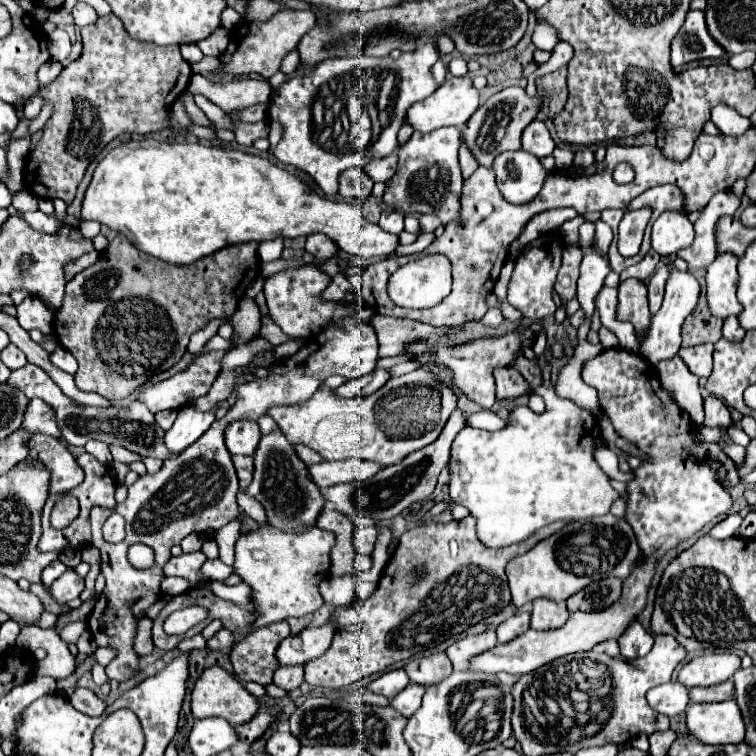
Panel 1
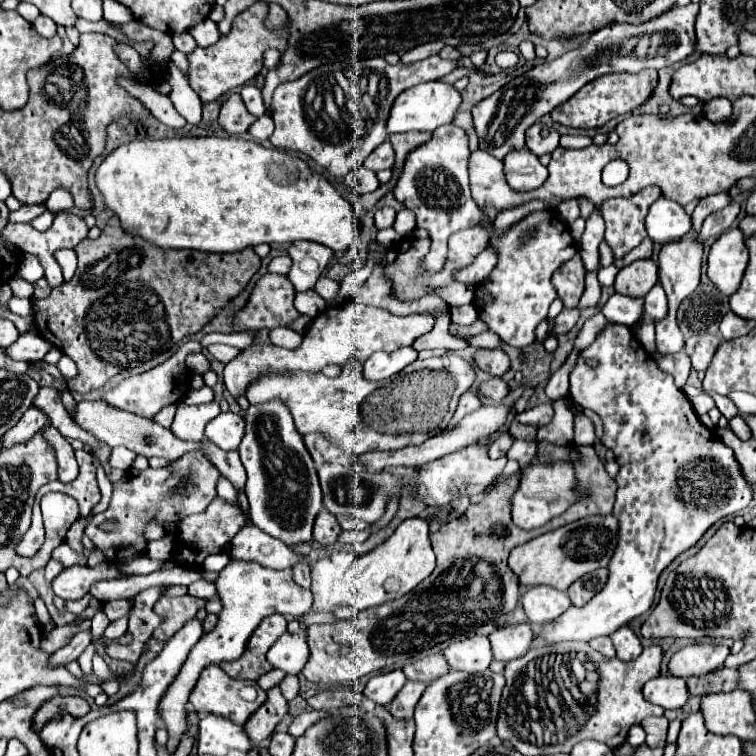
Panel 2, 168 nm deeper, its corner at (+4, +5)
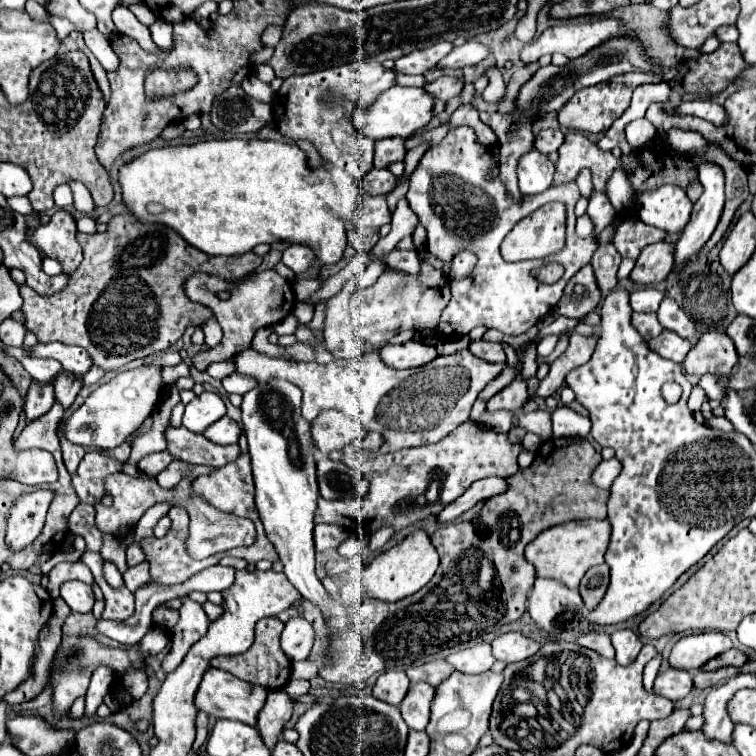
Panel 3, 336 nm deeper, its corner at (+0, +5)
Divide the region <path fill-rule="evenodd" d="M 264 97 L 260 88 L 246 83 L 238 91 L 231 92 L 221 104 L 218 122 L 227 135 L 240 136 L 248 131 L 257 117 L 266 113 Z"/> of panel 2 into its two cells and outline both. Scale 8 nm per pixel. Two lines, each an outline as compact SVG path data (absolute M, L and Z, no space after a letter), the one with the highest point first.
M246 83L238 92L246 105L246 109L254 116L259 117L267 112L264 107L264 97L260 88L257 88L254 84Z
M238 91L231 92L227 101L221 104L218 122L227 135L240 136L248 131L257 117L246 109Z

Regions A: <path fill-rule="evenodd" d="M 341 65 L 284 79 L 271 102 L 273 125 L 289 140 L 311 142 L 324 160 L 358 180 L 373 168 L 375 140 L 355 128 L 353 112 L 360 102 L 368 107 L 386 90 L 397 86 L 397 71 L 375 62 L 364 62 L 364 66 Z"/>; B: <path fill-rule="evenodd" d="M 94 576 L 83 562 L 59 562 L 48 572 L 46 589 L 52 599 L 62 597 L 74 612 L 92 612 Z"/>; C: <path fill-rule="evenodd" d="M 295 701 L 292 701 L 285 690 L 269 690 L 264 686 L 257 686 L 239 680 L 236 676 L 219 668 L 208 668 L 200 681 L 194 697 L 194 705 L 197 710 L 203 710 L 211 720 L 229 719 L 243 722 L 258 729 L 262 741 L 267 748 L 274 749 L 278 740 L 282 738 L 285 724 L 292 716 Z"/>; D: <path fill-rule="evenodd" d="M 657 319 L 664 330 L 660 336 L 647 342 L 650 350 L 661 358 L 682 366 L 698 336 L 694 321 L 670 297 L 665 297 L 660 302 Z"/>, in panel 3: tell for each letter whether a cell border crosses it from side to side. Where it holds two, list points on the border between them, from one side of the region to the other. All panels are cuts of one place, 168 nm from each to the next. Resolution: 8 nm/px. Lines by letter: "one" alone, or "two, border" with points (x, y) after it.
A: one
B: two, border (92, 587), (80, 579), (69, 579), (59, 588), (59, 596)
C: two, border (267, 691), (263, 706), (257, 713), (255, 727)
D: two, border (664, 329), (673, 330), (681, 337), (686, 337), (692, 342)

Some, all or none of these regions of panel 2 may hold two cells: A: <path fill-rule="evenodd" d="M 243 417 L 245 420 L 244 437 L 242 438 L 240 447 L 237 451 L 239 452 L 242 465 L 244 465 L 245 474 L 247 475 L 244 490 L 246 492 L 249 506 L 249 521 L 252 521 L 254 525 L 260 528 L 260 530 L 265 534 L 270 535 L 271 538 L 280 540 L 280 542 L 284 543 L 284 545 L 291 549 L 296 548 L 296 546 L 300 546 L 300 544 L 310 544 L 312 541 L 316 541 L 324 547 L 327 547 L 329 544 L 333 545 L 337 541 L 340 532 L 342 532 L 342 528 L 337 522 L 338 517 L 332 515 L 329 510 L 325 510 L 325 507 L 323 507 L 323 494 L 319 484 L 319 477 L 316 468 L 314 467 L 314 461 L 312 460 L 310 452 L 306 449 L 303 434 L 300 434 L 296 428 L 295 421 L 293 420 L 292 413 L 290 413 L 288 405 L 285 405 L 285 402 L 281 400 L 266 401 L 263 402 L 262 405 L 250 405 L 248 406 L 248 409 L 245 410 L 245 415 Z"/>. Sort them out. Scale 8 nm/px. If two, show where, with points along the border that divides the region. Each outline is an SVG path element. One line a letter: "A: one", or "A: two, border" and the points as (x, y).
A: two, border (322, 506), (313, 521), (313, 540)

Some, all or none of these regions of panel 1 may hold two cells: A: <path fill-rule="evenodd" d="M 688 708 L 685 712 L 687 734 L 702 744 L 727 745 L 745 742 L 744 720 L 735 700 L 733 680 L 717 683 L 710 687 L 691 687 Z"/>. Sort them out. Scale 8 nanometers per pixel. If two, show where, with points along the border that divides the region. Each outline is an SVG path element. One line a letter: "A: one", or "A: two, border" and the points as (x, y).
A: two, border (734, 700), (712, 702), (691, 703)

